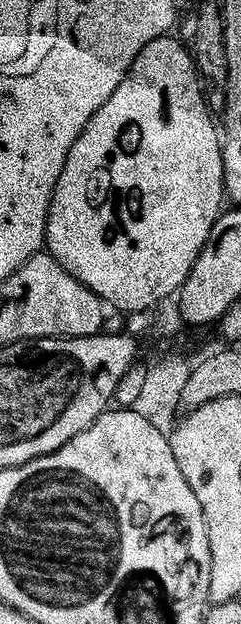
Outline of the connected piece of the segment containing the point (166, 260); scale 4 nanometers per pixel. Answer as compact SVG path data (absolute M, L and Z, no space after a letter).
M164 36L155 38L150 44L141 51L139 58L135 61L135 65L131 67L131 72L128 74L127 79L121 84L121 88L117 88L117 92L113 92L113 96L109 96L109 100L103 107L96 112L93 120L89 120L89 124L81 132L81 136L77 140L77 144L73 144L73 148L69 152L69 160L65 164L65 172L61 172L61 180L57 184L55 194L51 198L51 210L47 214L47 237L45 239L46 249L49 251L52 258L56 258L63 267L70 272L75 279L77 279L82 286L89 288L93 291L98 298L103 301L108 307L116 306L117 309L123 310L122 312L132 312L139 310L154 311L159 305L159 302L165 300L167 296L172 296L183 289L183 285L189 280L189 276L193 272L193 268L197 264L197 260L201 256L201 252L207 247L207 241L211 239L211 233L215 227L216 222L221 217L221 211L225 206L225 195L223 192L223 143L221 141L220 131L217 129L217 122L213 117L213 111L207 105L204 87L201 85L201 79L195 68L195 60L190 49L187 50L178 42L177 39L171 38L175 36Z

